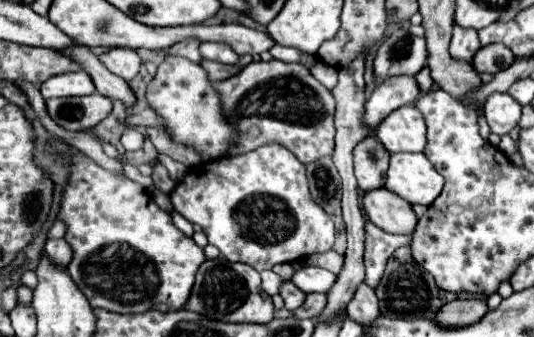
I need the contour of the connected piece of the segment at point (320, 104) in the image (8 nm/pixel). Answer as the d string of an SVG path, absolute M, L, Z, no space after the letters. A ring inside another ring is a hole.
M280 60L250 62L240 74L216 82L214 88L222 96L228 122L242 134L232 154L276 142L286 146L302 164L310 164L334 152L334 96L314 80L304 64L286 64Z

